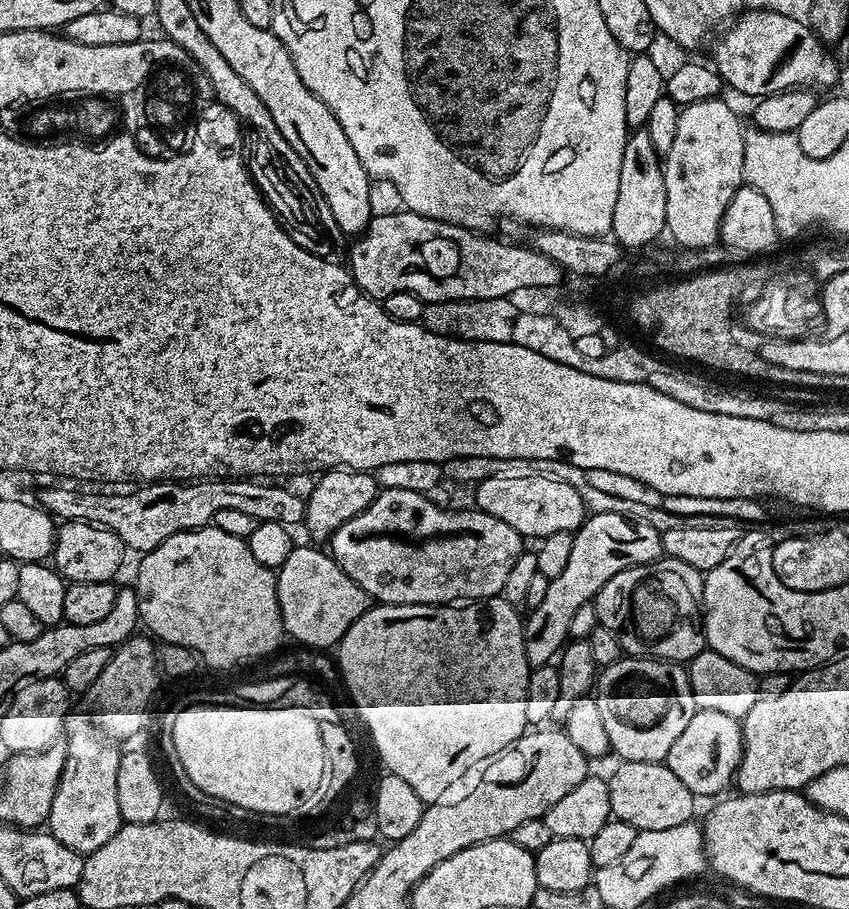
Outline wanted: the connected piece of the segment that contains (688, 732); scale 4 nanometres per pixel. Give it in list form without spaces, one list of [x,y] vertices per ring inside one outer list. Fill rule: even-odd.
[[[702,708],[696,711],[694,718],[690,718],[678,742],[670,746],[666,763],[670,770],[674,770],[674,774],[678,774],[682,786],[686,786],[686,790],[690,790],[693,796],[719,797],[729,791],[728,787],[733,787],[743,757],[744,730],[741,721],[730,714],[718,714],[718,710]]]

